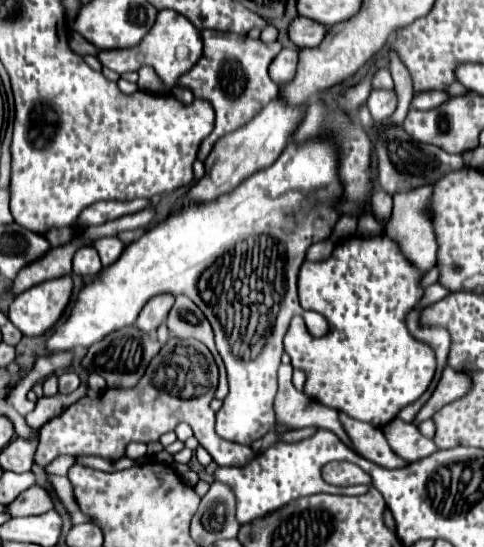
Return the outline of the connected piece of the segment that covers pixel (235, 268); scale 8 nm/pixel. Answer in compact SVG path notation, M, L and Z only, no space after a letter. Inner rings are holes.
M315 138L305 144L289 142L289 146L269 168L259 170L243 180L231 194L225 194L207 204L187 206L179 214L169 216L153 230L143 234L139 240L129 244L123 250L121 258L113 266L109 266L99 280L87 284L81 290L67 322L63 326L57 326L55 334L47 340L47 350L71 350L75 346L87 348L93 342L101 340L105 334L133 324L149 298L165 292L171 292L175 296L185 294L209 318L215 330L217 350L227 368L229 394L223 400L221 410L217 412L215 430L223 440L249 446L251 442L263 438L275 426L273 398L277 392L277 368L283 356L283 336L287 332L289 320L295 314L303 312L297 300L297 274L307 248L331 236L333 226L341 216L335 210L335 202L341 198L341 194L343 188L337 178L337 146L333 142L325 138ZM255 236L257 268L253 262ZM271 300L275 302L275 308L267 310L265 306Z

